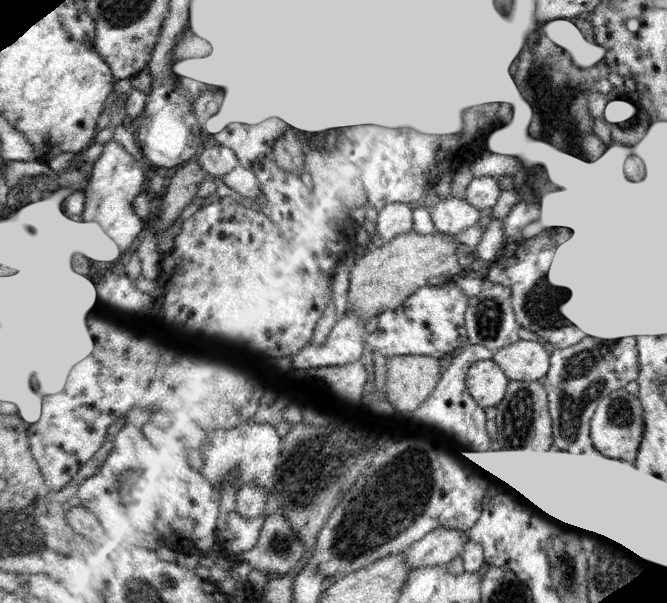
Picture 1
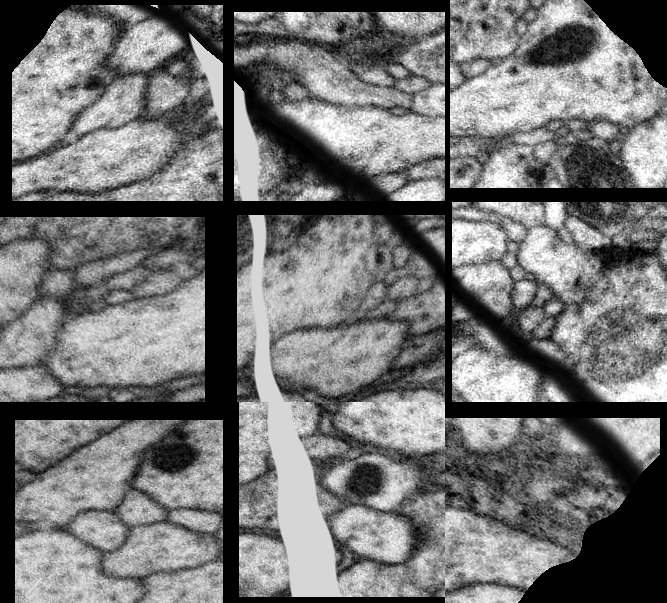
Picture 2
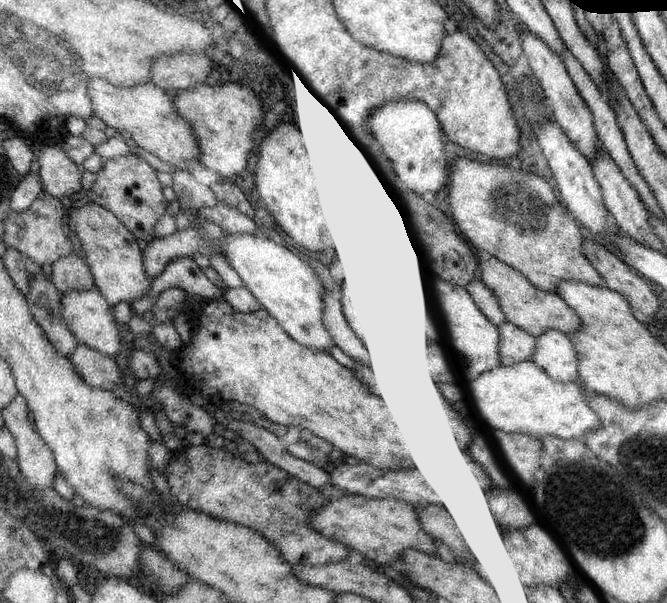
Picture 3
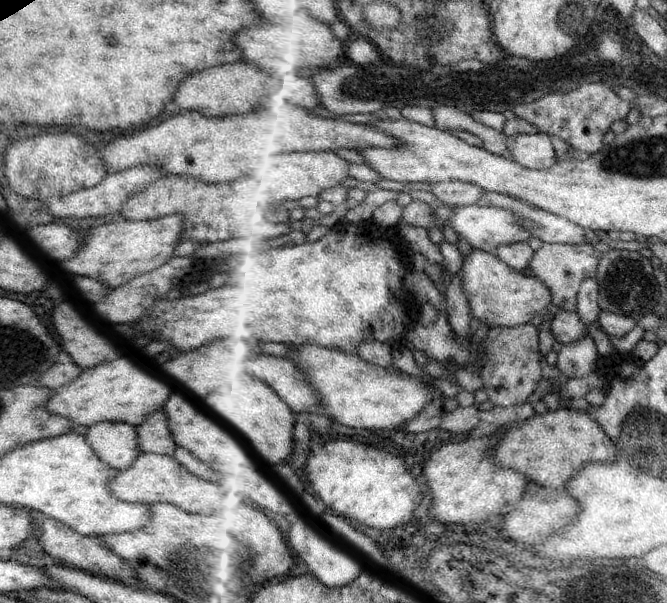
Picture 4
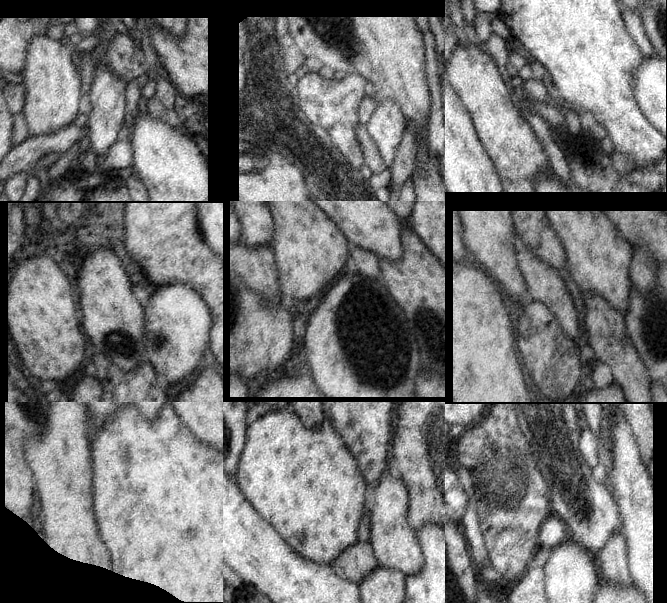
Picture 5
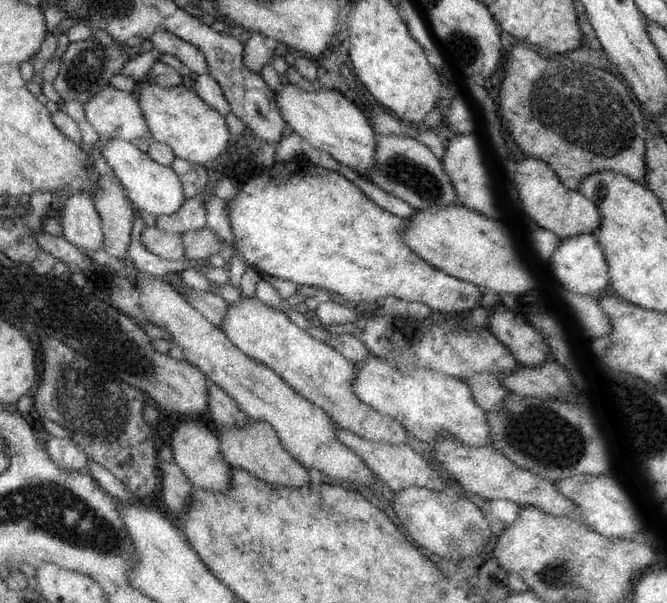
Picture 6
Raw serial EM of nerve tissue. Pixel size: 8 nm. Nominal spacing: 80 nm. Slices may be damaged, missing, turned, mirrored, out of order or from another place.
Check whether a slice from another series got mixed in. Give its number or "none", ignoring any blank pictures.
1

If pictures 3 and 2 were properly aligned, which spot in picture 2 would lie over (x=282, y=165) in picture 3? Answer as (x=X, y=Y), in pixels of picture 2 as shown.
(x=440, y=404)

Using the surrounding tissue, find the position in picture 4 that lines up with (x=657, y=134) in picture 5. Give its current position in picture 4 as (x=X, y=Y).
(x=202, y=337)

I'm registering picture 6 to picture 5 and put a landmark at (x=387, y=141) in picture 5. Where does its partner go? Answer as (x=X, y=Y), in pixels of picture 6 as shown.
(x=91, y=245)

